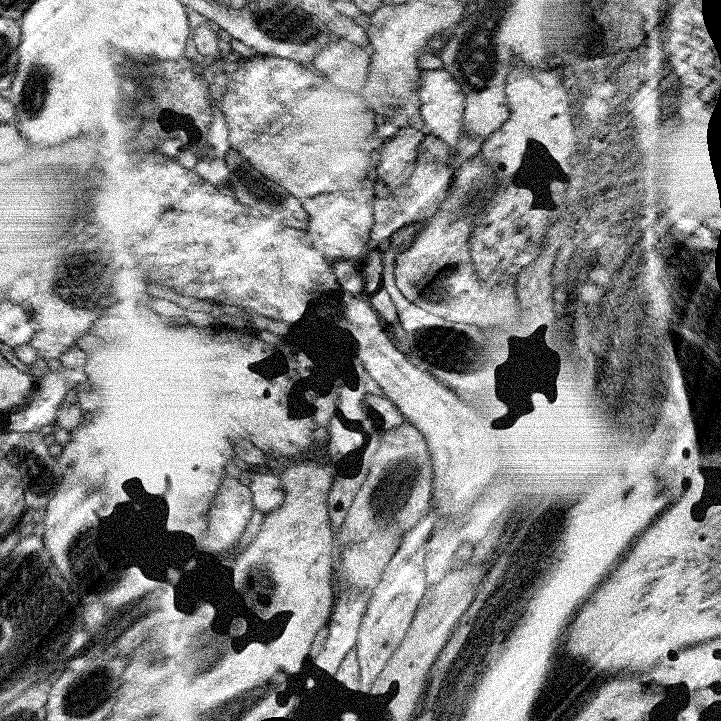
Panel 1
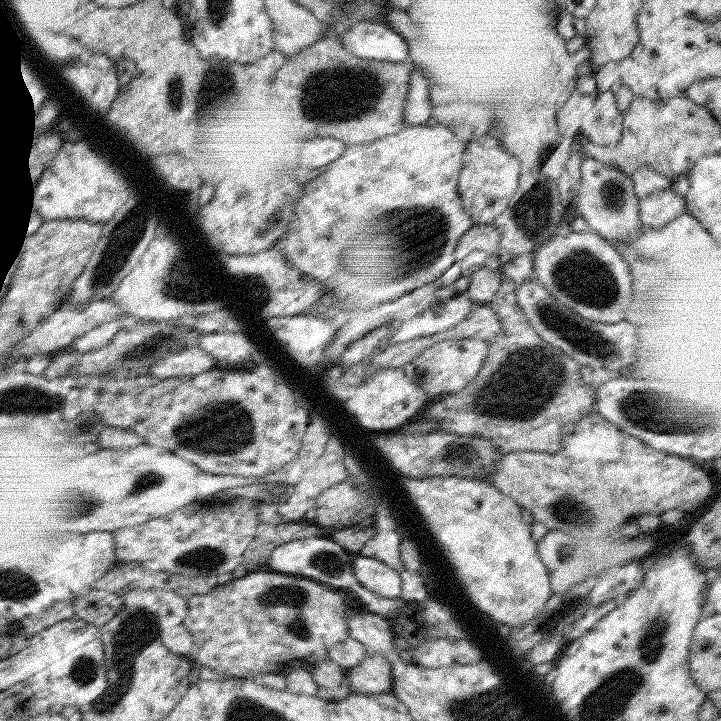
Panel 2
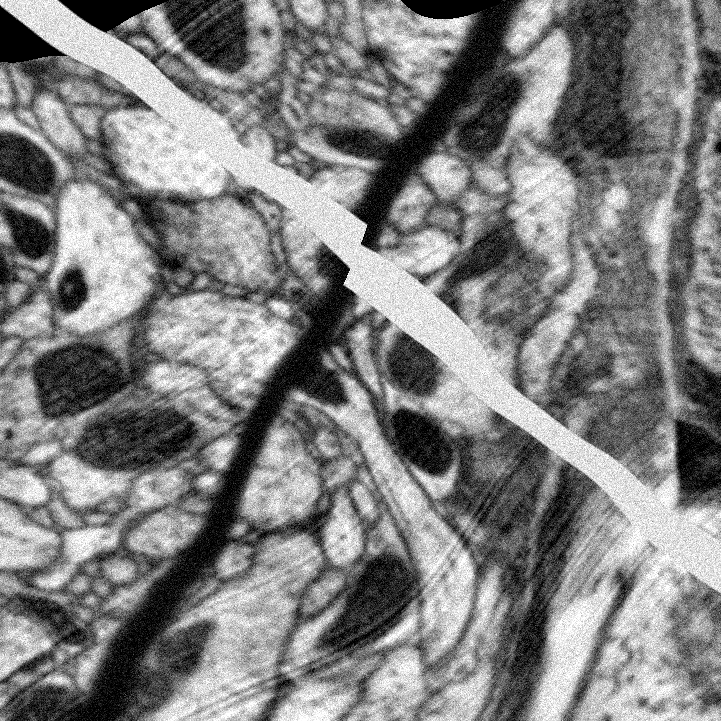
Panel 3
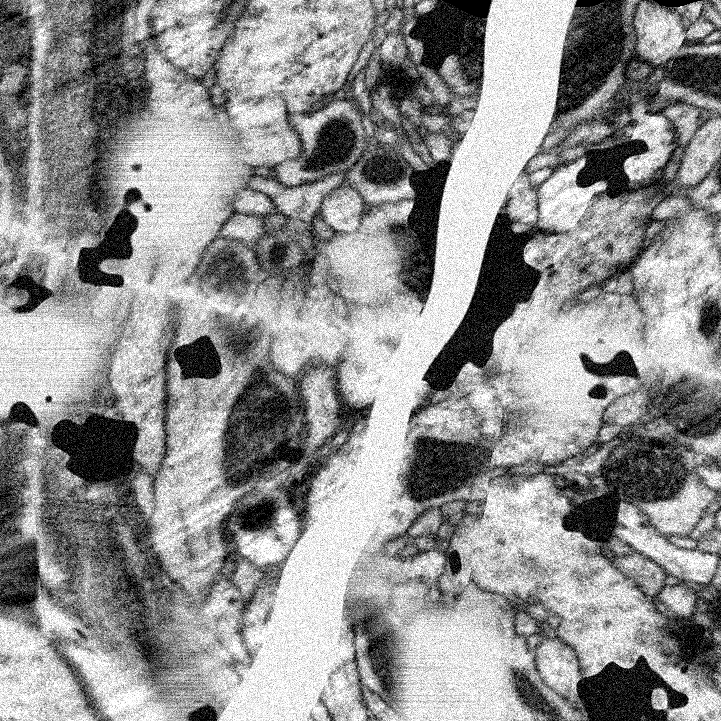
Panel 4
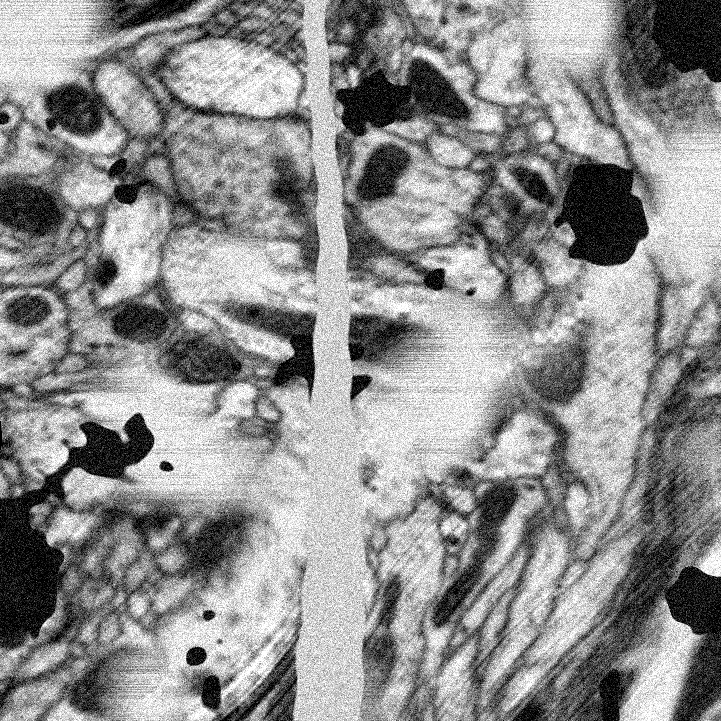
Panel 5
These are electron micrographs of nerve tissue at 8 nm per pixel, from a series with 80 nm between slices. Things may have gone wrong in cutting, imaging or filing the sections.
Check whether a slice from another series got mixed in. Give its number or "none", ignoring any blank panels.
2

